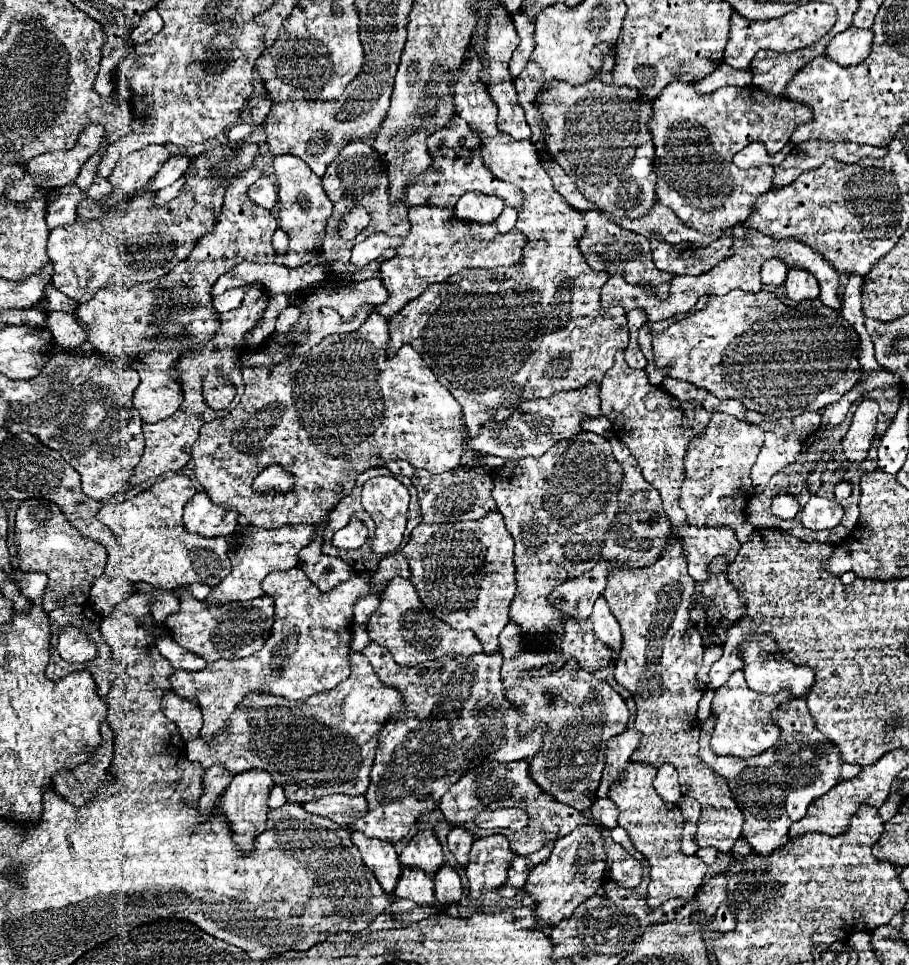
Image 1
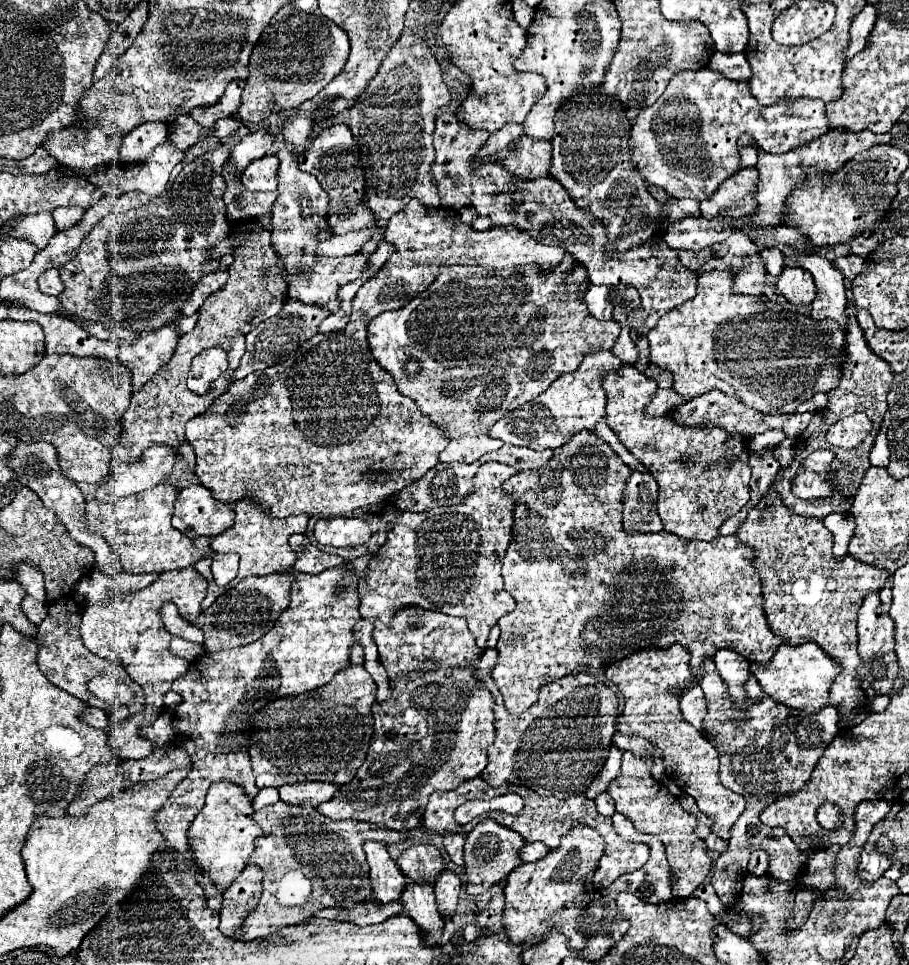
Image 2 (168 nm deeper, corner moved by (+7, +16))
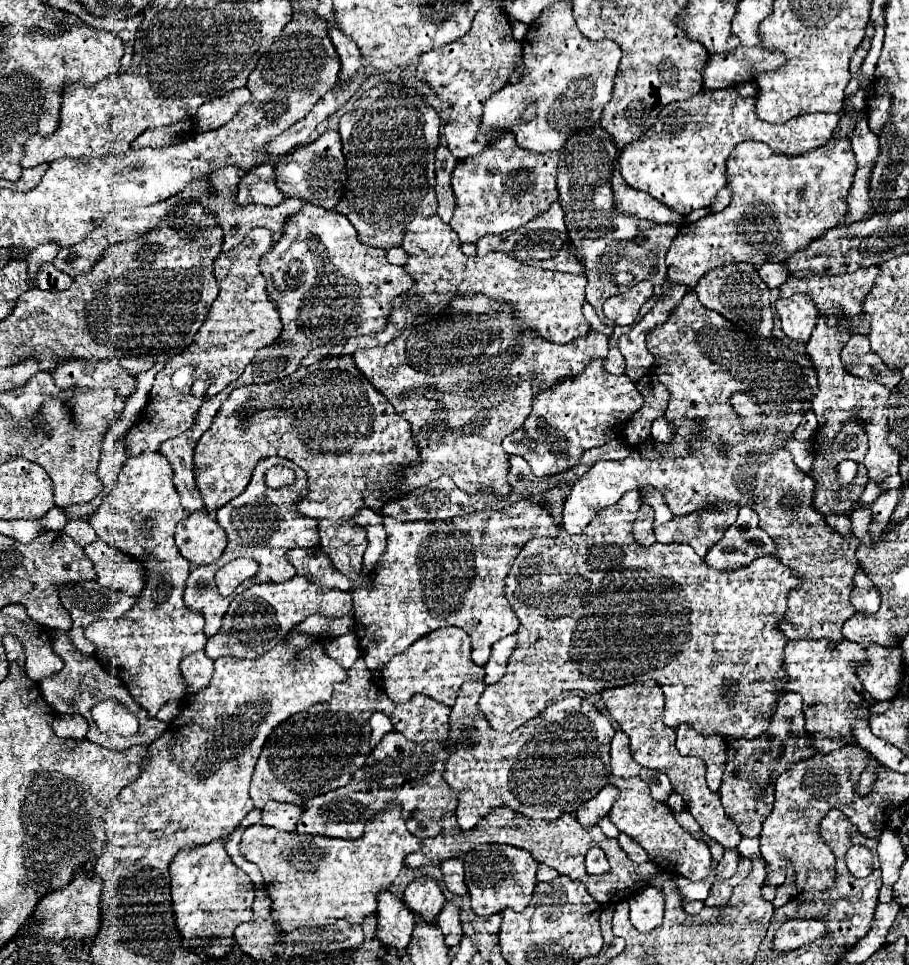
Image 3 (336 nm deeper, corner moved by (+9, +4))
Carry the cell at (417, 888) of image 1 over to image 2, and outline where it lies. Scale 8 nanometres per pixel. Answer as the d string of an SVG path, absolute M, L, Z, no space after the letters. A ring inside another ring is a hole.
M409 882L401 892L405 912L427 932L425 942L439 944L443 932L443 918L437 912L433 886L429 882Z

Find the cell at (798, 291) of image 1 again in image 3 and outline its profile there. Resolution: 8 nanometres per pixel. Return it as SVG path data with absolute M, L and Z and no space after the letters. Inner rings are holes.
M791 296L777 300L777 314L781 318L781 328L787 338L807 344L811 332L817 324L817 310L807 296Z

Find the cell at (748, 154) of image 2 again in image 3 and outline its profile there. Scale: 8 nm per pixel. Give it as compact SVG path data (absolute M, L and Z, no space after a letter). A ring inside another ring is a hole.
M723 188L723 190L717 194L715 202L709 206L709 210L711 210L711 212L721 212L729 202L731 202L731 192L729 192L729 188Z

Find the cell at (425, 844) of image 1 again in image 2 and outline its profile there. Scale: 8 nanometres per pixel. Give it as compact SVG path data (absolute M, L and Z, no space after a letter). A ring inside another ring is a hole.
M415 844L405 848L395 860L403 874L415 882L433 882L435 876L445 868L441 852L433 844Z

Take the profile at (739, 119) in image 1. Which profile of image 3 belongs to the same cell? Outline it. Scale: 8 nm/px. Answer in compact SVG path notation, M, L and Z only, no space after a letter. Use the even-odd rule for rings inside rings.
M723 88L717 92L699 92L699 96L665 106L661 110L661 116L657 116L653 128L645 136L641 136L641 140L635 140L633 144L629 144L629 148L625 148L625 152L619 154L619 168L629 186L651 194L655 200L669 206L677 214L687 216L697 208L707 208L715 200L717 192L727 186L725 160L739 142L759 140L769 144L769 148L775 148L775 152L785 152L787 156L799 156L799 152L825 146L831 140L837 122L839 114L821 112L821 114L797 116L785 124L769 124L757 118L755 98L743 98L735 88Z

